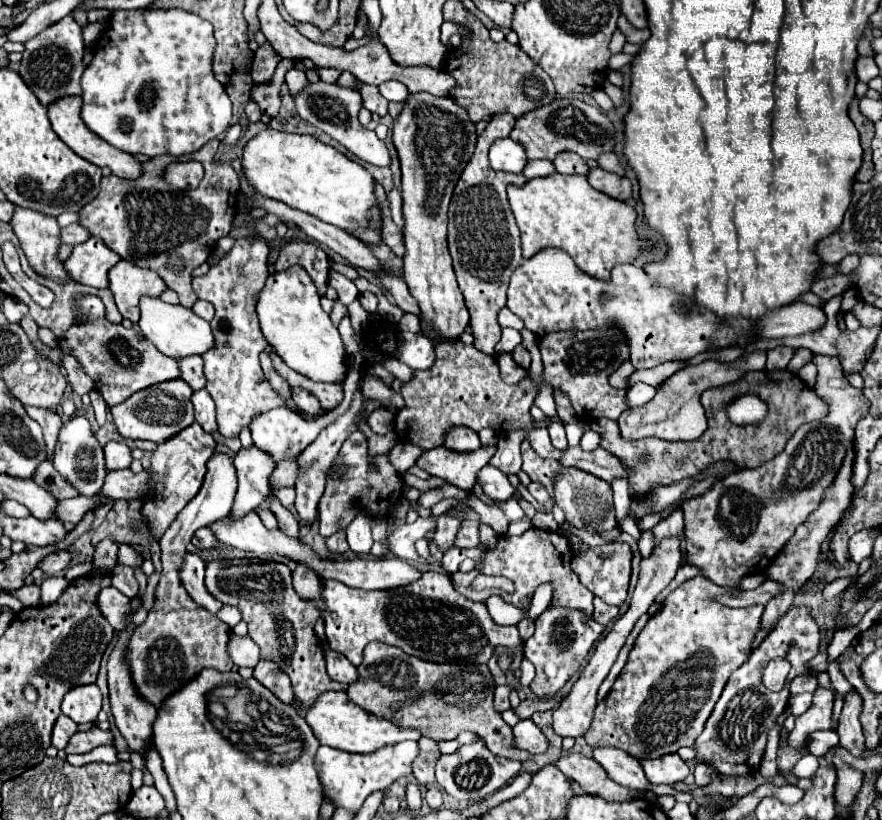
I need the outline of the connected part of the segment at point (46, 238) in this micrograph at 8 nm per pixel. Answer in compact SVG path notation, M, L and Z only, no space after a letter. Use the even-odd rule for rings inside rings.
M17 207L11 219L11 227L19 237L21 249L27 255L27 261L33 267L33 271L57 283L71 281L61 259L57 259L57 251L61 243L59 239L61 227L55 217L37 215L35 211Z

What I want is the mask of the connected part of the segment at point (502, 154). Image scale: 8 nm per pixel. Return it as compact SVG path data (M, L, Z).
M497 139L489 149L489 163L495 171L505 173L521 173L527 165L525 149L513 139Z

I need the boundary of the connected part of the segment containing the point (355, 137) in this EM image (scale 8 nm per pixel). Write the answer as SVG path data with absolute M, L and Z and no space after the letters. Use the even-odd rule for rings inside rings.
M315 81L315 83L309 83L303 91L299 91L293 97L293 101L295 101L295 109L303 121L319 127L323 133L327 133L329 137L339 141L347 151L357 155L361 161L367 161L377 167L389 165L389 151L387 151L385 143L375 135L375 131L369 131L357 119L357 115L361 111L361 103L363 103L359 91Z

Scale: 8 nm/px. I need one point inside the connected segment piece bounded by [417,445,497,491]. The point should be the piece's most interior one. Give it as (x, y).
(458, 469)

